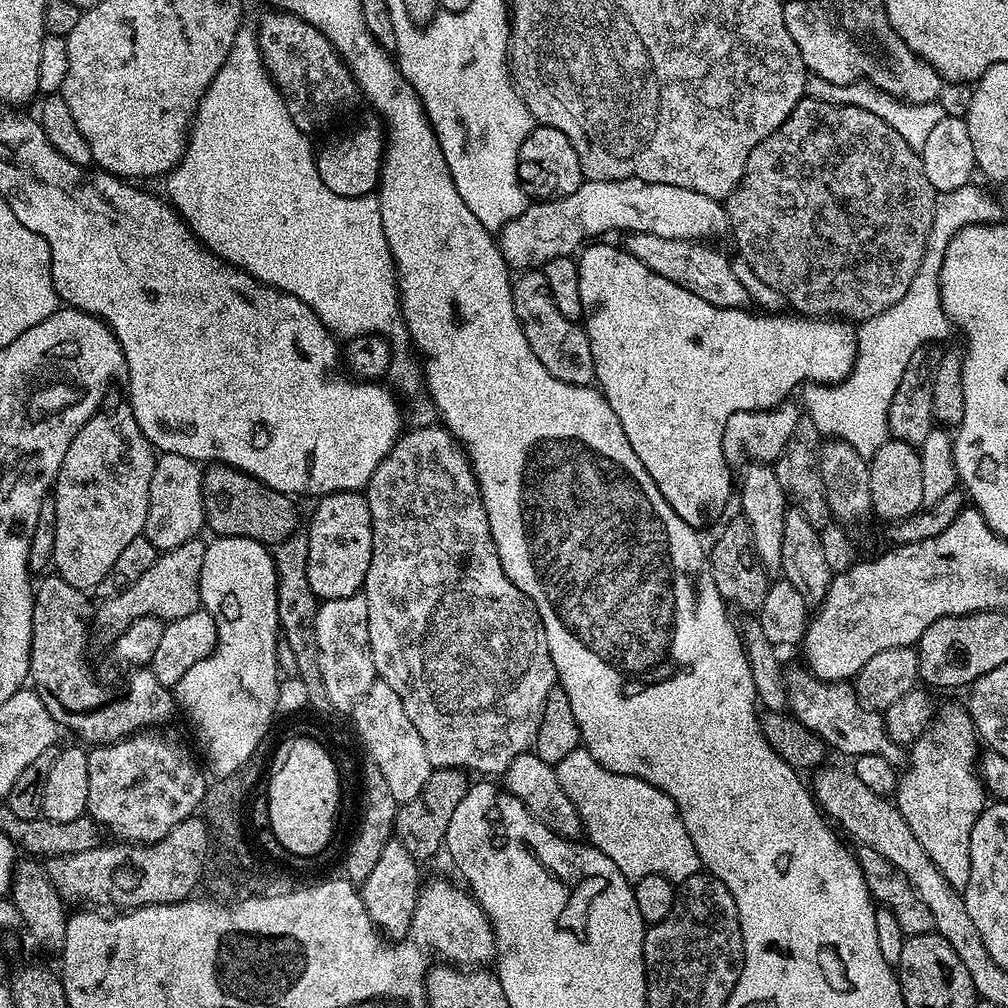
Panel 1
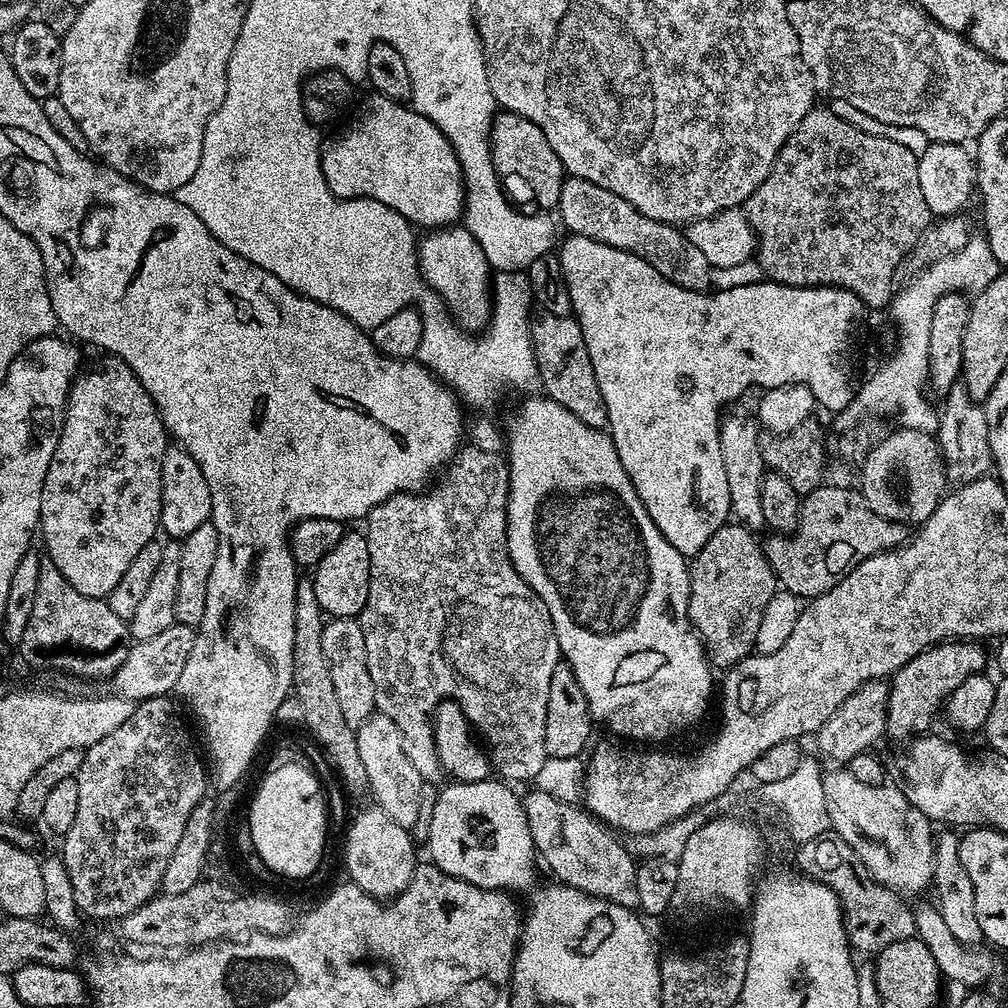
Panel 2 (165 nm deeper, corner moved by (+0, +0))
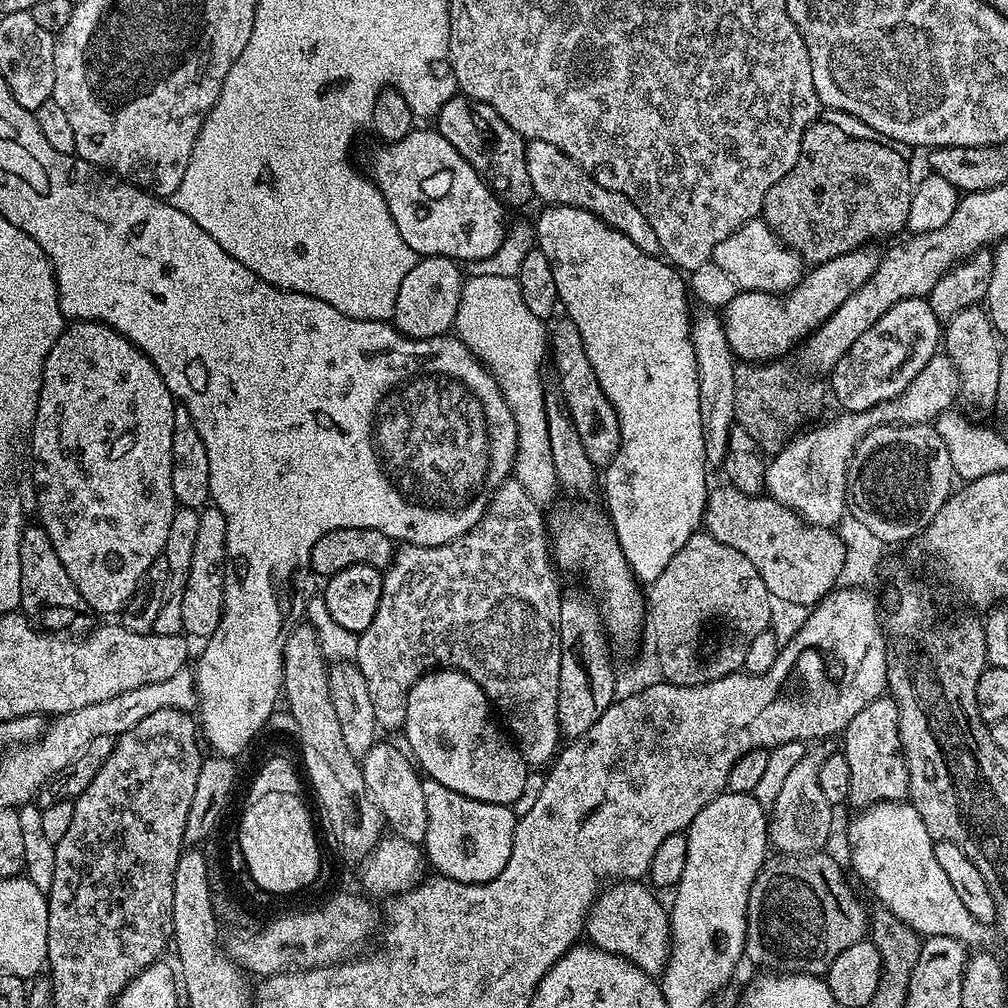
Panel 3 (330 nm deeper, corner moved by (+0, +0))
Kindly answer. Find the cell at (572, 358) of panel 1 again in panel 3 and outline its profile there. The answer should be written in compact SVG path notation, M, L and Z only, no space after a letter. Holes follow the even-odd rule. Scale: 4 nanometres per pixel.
M564 318L556 329L550 332L550 356L556 359L556 372L560 375L558 395L568 410L568 417L574 422L590 462L597 469L607 469L620 451L620 423L611 402L606 398L590 358L586 358L586 346L582 346L582 334L573 320Z

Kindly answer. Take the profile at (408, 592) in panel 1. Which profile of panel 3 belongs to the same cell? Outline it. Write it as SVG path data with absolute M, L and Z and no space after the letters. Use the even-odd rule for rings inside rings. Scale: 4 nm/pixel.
M509 478L491 493L492 505L483 509L481 518L472 529L449 544L424 546L405 543L395 549L392 563L383 573L382 598L374 614L374 622L356 637L356 654L354 662L370 686L370 702L374 702L374 718L381 729L403 729L408 721L408 695L421 676L436 670L459 670L465 672L477 686L488 695L495 711L508 719L507 731L514 737L514 743L520 749L525 764L547 765L557 755L562 744L560 723L558 722L558 670L560 669L560 584L556 581L553 561L550 559L550 536L544 533L544 516L541 505L534 503L526 490L515 478Z

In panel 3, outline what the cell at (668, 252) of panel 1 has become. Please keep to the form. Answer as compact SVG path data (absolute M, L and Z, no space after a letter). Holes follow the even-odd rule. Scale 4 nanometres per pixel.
M528 140L526 144L526 168L530 170L530 182L535 199L545 200L543 203L548 206L559 206L561 208L577 208L587 210L594 214L599 220L605 220L614 230L618 230L638 250L642 250L648 256L659 257L662 249L660 242L654 234L654 226L646 222L646 214L634 206L630 198L618 194L614 190L606 190L597 180L594 180L574 158L570 158L558 146L541 140Z

